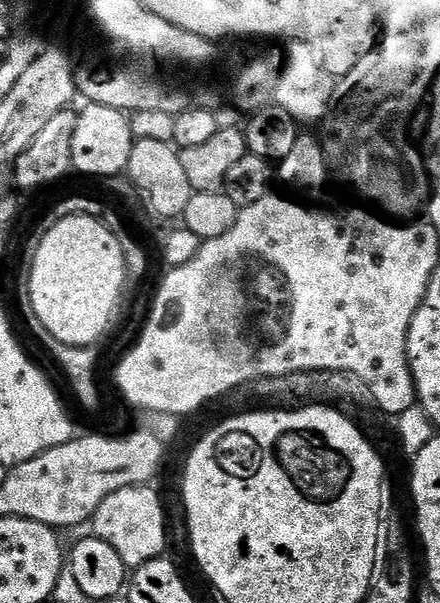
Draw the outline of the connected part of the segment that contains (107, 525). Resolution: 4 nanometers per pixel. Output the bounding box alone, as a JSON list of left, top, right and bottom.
[92,486,166,570]

